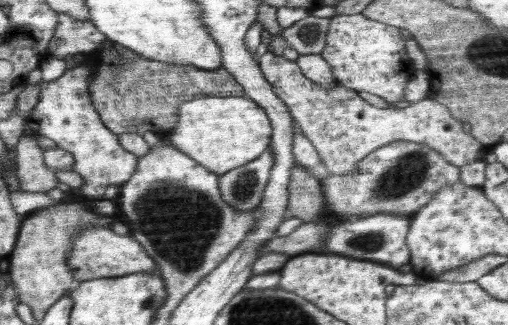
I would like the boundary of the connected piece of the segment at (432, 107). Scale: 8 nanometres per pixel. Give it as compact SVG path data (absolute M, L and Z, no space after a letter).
M269 51L262 56L257 57L259 67L269 85L273 87L275 95L289 107L289 113L293 120L299 125L304 137L315 147L322 163L323 172L343 175L353 170L361 159L368 157L375 149L393 141L405 141L419 143L437 151L441 158L457 168L473 163L479 157L479 151L482 145L478 140L473 139L470 133L463 131L463 125L457 122L457 119L450 115L449 109L441 105L439 101L433 101L429 97L419 100L415 103L402 104L400 106L390 106L385 109L379 109L370 103L367 103L358 92L349 87L333 85L331 89L321 89L321 85L313 83L305 77L297 63L287 60L283 56L277 56Z

